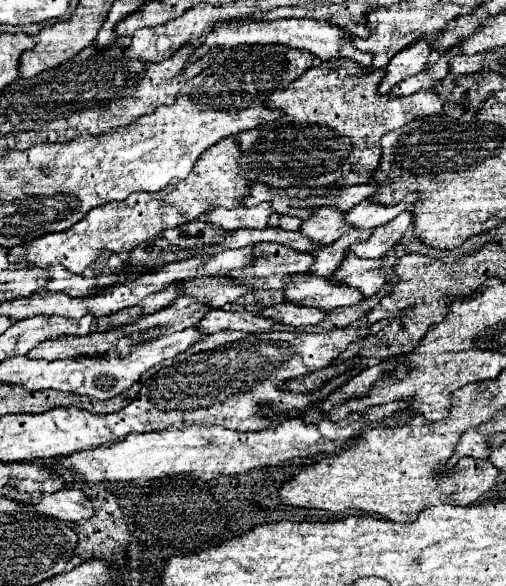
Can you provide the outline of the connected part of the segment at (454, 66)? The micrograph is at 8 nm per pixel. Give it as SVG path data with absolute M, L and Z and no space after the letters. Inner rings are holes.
M457 54L449 60L449 70L453 74L473 74L481 70L481 62L483 62L485 54L473 54L473 56L463 56Z

